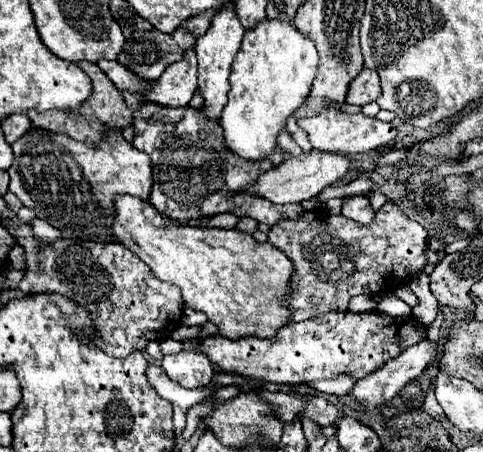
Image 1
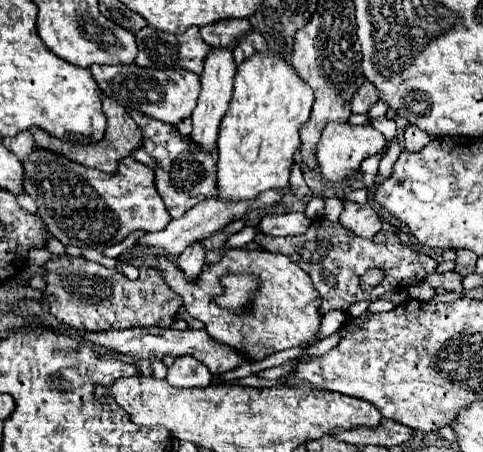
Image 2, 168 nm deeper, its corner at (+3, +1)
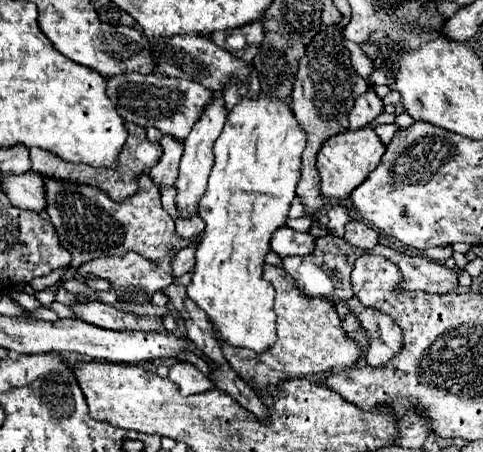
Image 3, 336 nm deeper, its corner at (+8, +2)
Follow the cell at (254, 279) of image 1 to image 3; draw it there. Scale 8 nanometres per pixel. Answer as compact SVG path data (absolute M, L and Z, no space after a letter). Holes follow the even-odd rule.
M266 266L266 280L272 282L272 286L276 288L274 310L278 314L276 320L278 342L274 344L272 352L264 352L264 356L256 356L256 352L228 348L220 338L218 342L224 350L226 360L238 372L238 376L256 390L256 394L266 406L272 406L276 400L268 394L270 388L278 388L282 382L294 378L352 368L362 356L362 348L356 340L348 338L348 334L342 330L342 318L338 316L336 306L332 302L328 302L326 298L312 298L300 292L292 276L282 268Z

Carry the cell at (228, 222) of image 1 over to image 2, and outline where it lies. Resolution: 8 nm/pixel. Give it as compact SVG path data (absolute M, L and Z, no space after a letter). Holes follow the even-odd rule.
M201 241L197 243L191 243L179 257L177 257L177 263L179 267L183 269L183 273L187 275L187 279L195 279L199 273L201 273L201 267L205 263L205 255L207 255L207 249Z

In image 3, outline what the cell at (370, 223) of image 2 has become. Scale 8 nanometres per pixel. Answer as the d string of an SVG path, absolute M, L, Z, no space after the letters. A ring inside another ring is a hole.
M350 220L346 224L344 240L350 246L356 246L356 248L362 248L362 250L372 250L376 246L376 242L378 242L378 232L374 228L368 228L364 222Z

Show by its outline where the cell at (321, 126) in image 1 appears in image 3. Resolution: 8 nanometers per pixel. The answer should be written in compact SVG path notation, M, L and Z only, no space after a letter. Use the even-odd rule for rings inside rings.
M364 128L356 132L346 130L340 136L332 136L332 140L326 140L324 148L318 154L318 164L316 164L322 176L322 194L336 202L346 200L352 194L352 190L360 186L366 180L366 176L378 166L384 148L386 146L380 142L380 138L372 128Z

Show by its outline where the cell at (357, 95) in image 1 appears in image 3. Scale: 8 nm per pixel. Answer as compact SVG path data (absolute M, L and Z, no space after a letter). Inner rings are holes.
M368 88L368 92L364 96L358 96L354 102L354 108L348 114L348 122L350 122L350 130L360 130L370 126L370 122L380 116L384 112L384 104L380 100L380 96Z

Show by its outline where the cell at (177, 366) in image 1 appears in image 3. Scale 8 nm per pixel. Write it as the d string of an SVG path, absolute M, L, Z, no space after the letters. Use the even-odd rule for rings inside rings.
M176 362L170 368L168 378L178 386L178 392L182 396L192 396L192 394L202 394L212 390L212 382L192 364L188 362Z

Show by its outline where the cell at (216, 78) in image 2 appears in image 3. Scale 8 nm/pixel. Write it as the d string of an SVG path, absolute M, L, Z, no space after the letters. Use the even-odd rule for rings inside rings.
M214 92L212 104L204 110L204 116L200 116L200 120L194 124L188 140L184 142L184 154L180 160L180 172L178 172L178 180L176 180L176 198L174 198L174 206L178 208L178 214L182 218L190 218L190 216L198 214L198 202L206 192L206 180L208 180L212 164L214 164L212 146L214 146L216 138L220 136L224 122L226 122L226 112L224 112L224 104L220 104L220 96L222 96L222 92Z

